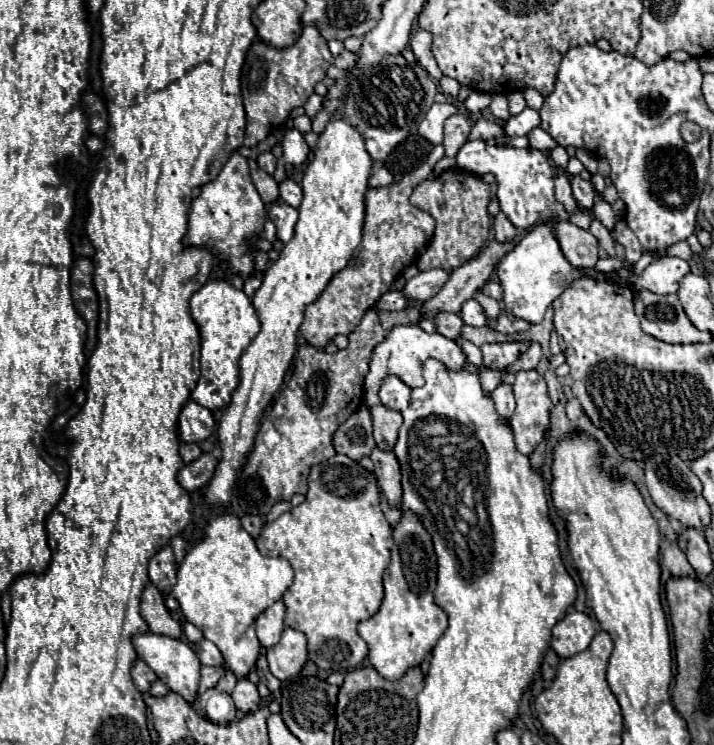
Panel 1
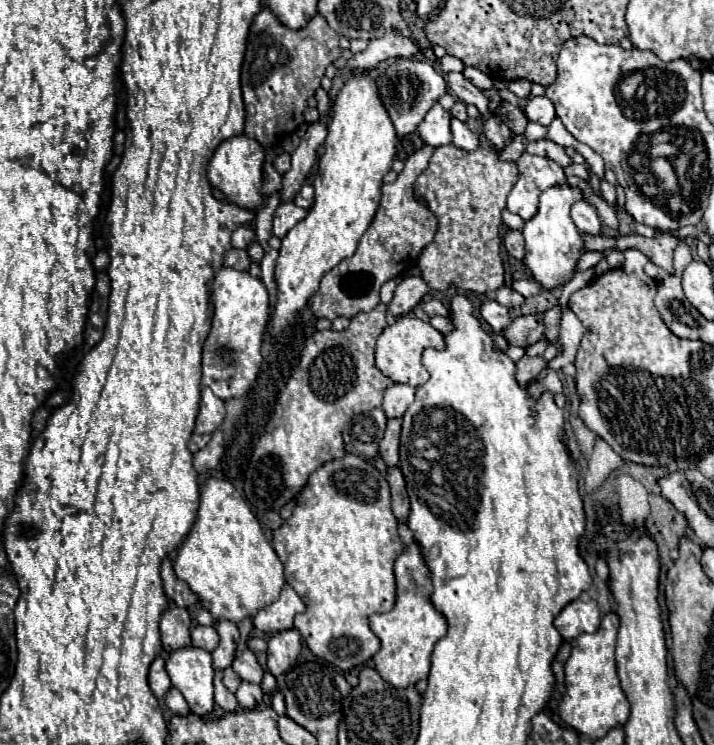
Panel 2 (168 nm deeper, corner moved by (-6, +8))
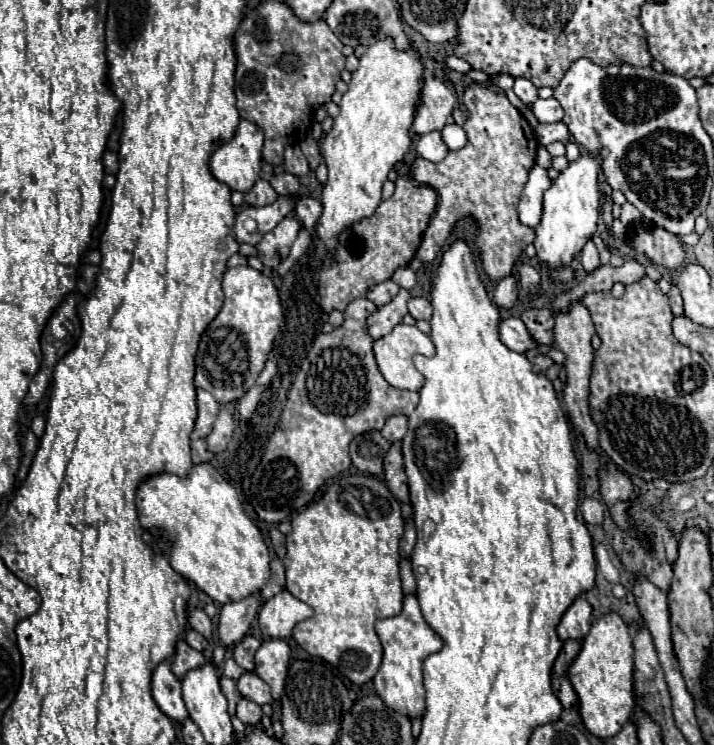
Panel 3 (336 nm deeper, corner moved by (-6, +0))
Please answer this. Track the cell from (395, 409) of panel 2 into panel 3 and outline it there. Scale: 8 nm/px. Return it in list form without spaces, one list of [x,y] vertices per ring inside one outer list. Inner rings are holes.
[[[392,416],[386,426],[382,428],[382,436],[392,444],[392,442],[400,442],[404,438],[408,430],[408,420],[406,416]]]

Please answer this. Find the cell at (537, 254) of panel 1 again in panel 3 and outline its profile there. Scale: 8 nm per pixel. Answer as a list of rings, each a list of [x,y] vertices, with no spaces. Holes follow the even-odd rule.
[[[600,148],[596,156],[586,152],[578,160],[568,162],[568,166],[544,192],[544,214],[542,214],[542,222],[536,226],[534,246],[538,250],[538,260],[548,264],[550,268],[570,264],[570,260],[582,250],[582,246],[596,232],[598,216],[600,216],[600,196],[602,196],[598,174],[604,156],[606,150]]]

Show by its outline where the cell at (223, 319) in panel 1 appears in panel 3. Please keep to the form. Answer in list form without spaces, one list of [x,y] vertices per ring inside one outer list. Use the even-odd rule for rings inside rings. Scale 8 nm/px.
[[[250,266],[226,270],[222,290],[224,306],[200,338],[194,384],[208,390],[220,404],[226,404],[240,400],[254,386],[264,368],[268,352],[274,346],[274,338],[280,332],[284,312],[274,280]]]

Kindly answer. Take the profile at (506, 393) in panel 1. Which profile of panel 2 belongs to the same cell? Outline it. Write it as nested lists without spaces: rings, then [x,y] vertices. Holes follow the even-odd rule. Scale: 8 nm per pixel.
[[[530,356],[520,358],[520,360],[516,362],[516,380],[518,380],[518,384],[520,384],[520,386],[526,384],[526,382],[528,382],[532,376],[536,376],[544,366],[546,366],[546,362],[544,362],[544,358],[540,358],[540,356],[536,356],[536,358],[530,358]]]

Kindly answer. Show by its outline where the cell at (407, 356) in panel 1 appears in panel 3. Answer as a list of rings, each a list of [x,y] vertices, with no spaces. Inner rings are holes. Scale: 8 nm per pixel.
[[[398,324],[388,336],[374,342],[374,356],[386,382],[400,390],[420,390],[420,372],[412,364],[414,354],[434,354],[428,334],[416,326]]]

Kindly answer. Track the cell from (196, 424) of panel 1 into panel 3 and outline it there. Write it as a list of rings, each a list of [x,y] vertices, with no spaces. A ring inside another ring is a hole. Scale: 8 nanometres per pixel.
[[[202,388],[196,390],[196,404],[198,404],[198,418],[196,418],[196,426],[190,434],[192,440],[206,438],[210,434],[212,424],[218,416],[218,410],[220,410],[220,404],[216,402],[216,398],[210,392],[202,390]]]

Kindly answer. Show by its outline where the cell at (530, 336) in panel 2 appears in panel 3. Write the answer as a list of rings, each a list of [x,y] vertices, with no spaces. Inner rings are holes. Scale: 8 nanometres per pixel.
[[[530,308],[522,316],[522,322],[532,332],[538,344],[554,342],[554,314],[548,308]]]

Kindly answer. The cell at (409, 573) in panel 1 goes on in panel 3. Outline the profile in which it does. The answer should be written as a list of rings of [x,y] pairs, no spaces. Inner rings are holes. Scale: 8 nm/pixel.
[[[416,596],[404,598],[404,610],[396,618],[386,618],[376,622],[376,634],[384,646],[384,660],[374,676],[374,690],[390,706],[408,718],[422,718],[426,712],[424,686],[422,686],[422,664],[424,660],[442,648],[442,640],[432,632],[420,614]]]

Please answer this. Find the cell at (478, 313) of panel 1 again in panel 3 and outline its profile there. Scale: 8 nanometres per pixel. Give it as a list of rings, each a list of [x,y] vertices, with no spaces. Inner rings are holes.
[[[514,316],[502,320],[502,324],[500,324],[500,338],[502,338],[502,342],[504,342],[510,350],[514,350],[514,352],[518,352],[518,354],[526,354],[528,350],[538,348],[536,340],[534,340],[532,334],[526,330],[524,322],[522,322],[520,318],[514,318]]]

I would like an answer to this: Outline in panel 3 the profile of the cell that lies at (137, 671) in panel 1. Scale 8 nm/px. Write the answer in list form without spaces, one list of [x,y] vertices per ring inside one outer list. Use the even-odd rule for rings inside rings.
[[[160,662],[158,668],[154,670],[152,674],[152,696],[154,696],[154,702],[158,704],[158,708],[172,720],[180,722],[182,724],[182,718],[188,718],[188,710],[182,702],[182,686],[178,682],[178,678],[172,674],[170,670],[170,662]]]

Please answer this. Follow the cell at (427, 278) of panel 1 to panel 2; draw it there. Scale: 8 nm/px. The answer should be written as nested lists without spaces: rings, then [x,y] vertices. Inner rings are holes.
[[[408,276],[398,284],[398,288],[394,292],[394,298],[388,304],[388,312],[392,316],[408,314],[414,306],[418,306],[422,302],[422,298],[428,292],[430,292],[430,286],[422,276]]]

